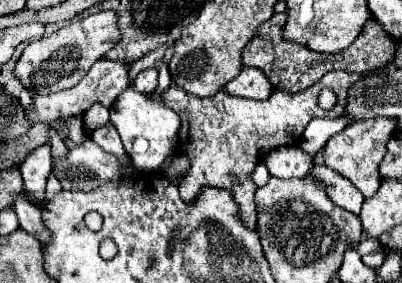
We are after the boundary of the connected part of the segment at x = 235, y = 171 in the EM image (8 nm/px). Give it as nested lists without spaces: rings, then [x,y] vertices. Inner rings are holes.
[[[384,68],[364,72],[364,74],[350,74],[350,72],[328,72],[318,80],[314,86],[292,94],[284,90],[274,90],[268,100],[246,100],[230,96],[228,92],[220,90],[210,98],[198,98],[184,92],[178,86],[170,86],[162,100],[180,116],[179,130],[180,148],[190,158],[188,176],[184,176],[179,183],[179,194],[186,204],[192,204],[198,192],[204,186],[214,186],[222,190],[230,190],[234,202],[238,204],[238,216],[242,216],[242,224],[246,228],[256,228],[256,206],[254,206],[254,192],[256,184],[252,182],[252,172],[256,164],[266,156],[266,152],[280,148],[280,146],[294,146],[302,140],[304,128],[312,118],[338,118],[344,114],[348,88],[366,76],[382,74]],[[322,88],[330,88],[338,96],[338,106],[330,112],[318,106],[318,94]]]

